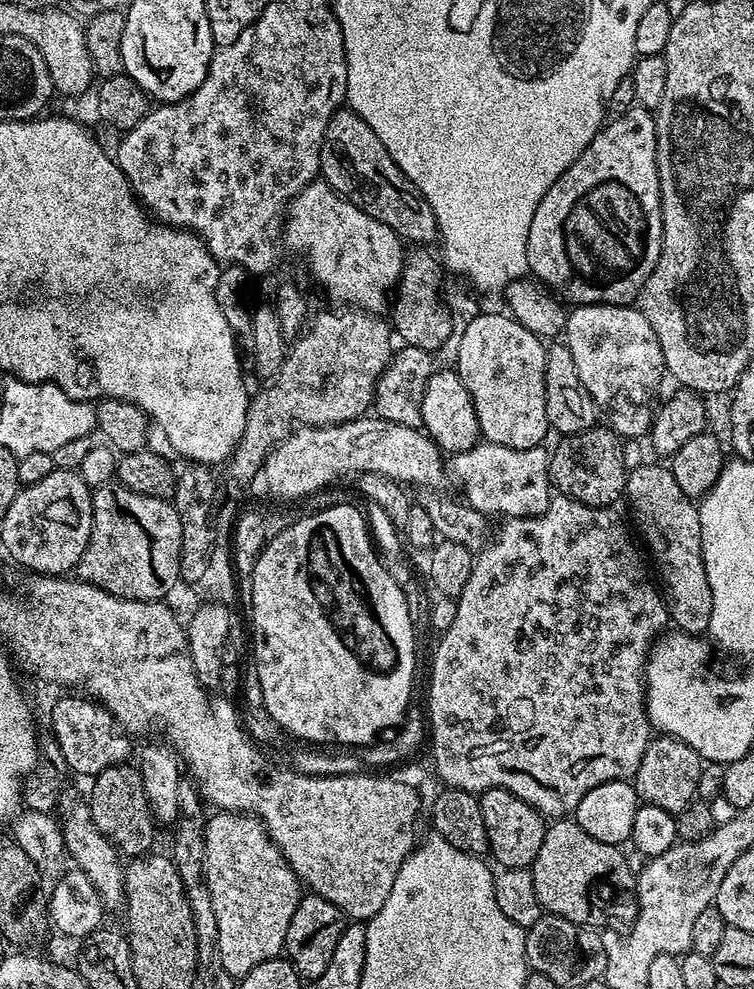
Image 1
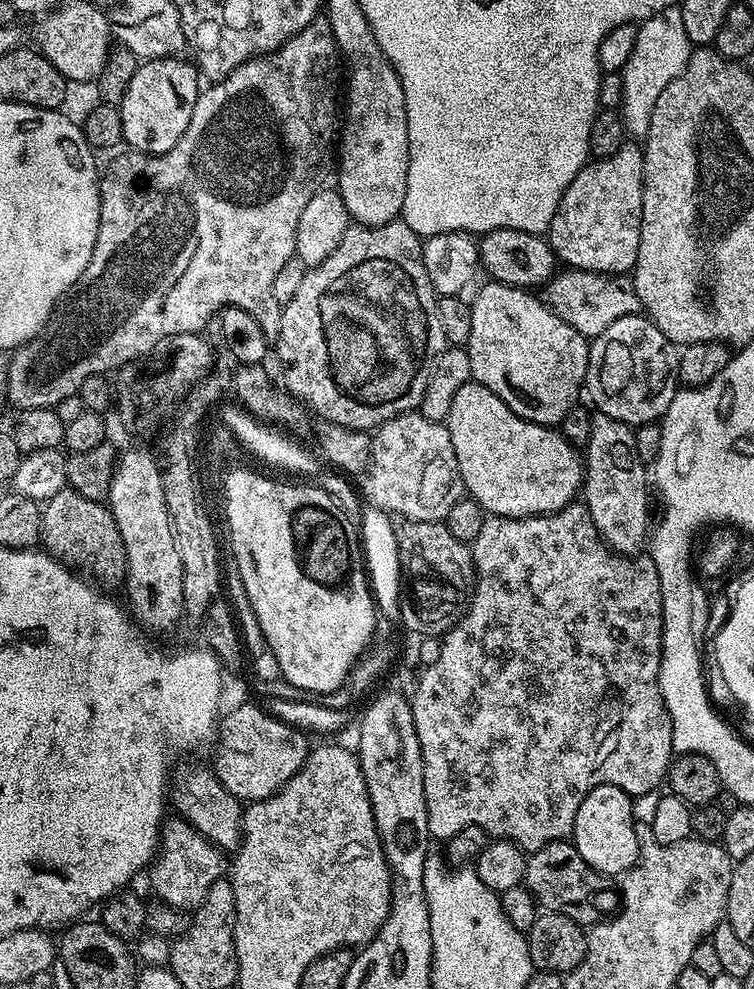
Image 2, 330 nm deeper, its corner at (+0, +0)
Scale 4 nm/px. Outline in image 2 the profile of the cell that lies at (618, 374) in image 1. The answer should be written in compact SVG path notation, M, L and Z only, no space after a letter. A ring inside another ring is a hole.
M634 314L627 316L626 318L620 318L613 325L608 326L606 330L602 332L602 334L593 337L591 344L589 345L588 351L588 370L585 376L585 387L586 394L590 396L591 400L594 402L595 406L593 406L597 411L606 414L610 418L614 418L616 421L620 421L623 424L627 425L631 428L640 427L643 424L651 424L659 421L665 413L668 412L668 408L670 406L670 402L673 401L673 398L677 394L677 387L675 382L675 376L678 370L678 360L679 360L679 351L675 344L666 338L664 334L660 330L658 330L655 323L652 320L648 319L645 315L642 314Z

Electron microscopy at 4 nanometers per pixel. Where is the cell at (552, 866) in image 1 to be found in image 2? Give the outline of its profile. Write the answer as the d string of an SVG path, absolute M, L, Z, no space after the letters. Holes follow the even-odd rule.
M567 839L555 840L535 849L527 861L524 884L541 909L562 914L581 926L591 926L601 919L592 899L603 890L606 877L590 867L586 858L578 854L575 844Z

